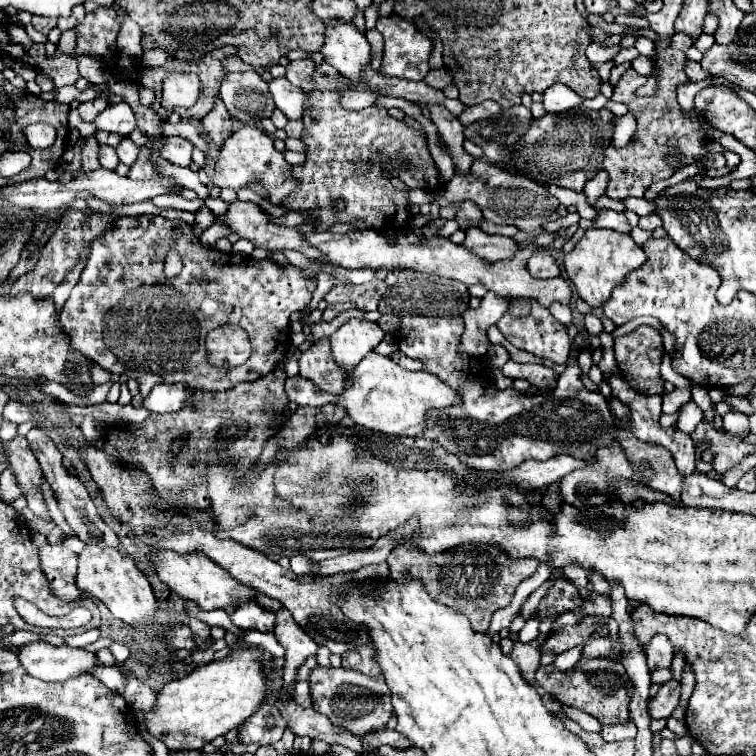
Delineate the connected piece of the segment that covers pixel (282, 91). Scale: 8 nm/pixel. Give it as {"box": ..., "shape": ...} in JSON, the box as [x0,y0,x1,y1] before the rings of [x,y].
{"box":[270,78,308,122],"shape":[[[276,78],[270,82],[270,94],[274,96],[276,108],[280,108],[288,120],[302,122],[308,110],[308,96],[300,88],[292,86],[286,78]]]}

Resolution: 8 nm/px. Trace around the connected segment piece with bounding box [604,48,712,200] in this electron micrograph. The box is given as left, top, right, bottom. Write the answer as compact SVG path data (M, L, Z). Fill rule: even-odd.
M666 48L654 56L657 63L661 63L661 78L656 86L656 96L652 98L640 98L636 96L636 90L646 84L646 76L636 74L634 70L626 70L614 88L614 102L622 102L628 106L628 110L636 116L638 128L636 128L636 140L632 144L626 144L624 148L614 148L612 144L604 152L604 168L610 176L606 196L614 200L624 200L630 196L642 198L646 188L662 178L668 178L674 174L678 166L692 164L694 160L706 156L706 144L710 144L710 136L706 134L708 120L700 112L682 112L676 102L676 88L680 84L686 84L688 78L684 74L684 62L686 56L682 50ZM672 148L680 152L680 156L672 154ZM666 156L678 158L678 166L672 166L666 162Z

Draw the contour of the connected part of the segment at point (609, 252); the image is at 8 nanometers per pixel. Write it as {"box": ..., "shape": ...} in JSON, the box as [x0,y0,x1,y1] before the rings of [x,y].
{"box":[564,228,646,308],"shape":[[[588,228],[584,236],[576,242],[574,250],[566,254],[564,258],[564,268],[568,278],[574,282],[580,298],[590,306],[598,308],[602,306],[612,290],[624,282],[624,276],[636,268],[640,268],[646,260],[646,254],[642,246],[638,246],[630,234],[622,234],[616,230],[598,230],[598,228]]]}

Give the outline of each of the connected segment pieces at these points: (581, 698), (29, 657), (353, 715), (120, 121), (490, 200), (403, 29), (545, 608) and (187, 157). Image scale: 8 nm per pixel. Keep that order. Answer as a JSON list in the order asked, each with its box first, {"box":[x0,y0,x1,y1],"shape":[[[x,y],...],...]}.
[{"box":[536,658,630,724],"shape":[[[580,658],[578,664],[568,672],[540,668],[536,672],[536,682],[560,704],[574,706],[574,708],[594,716],[600,724],[624,724],[630,720],[630,714],[628,714],[630,694],[628,694],[628,686],[626,686],[626,684],[630,684],[630,680],[626,676],[626,670],[618,662],[610,662],[610,660],[602,660],[602,658],[594,658],[594,660]]]},{"box":[18,642,98,682],"shape":[[[46,642],[26,644],[22,646],[18,658],[32,676],[46,682],[64,682],[68,678],[88,674],[94,666],[98,666],[96,654],[68,644],[62,646],[52,646]]]},{"box":[310,666,392,736],"shape":[[[316,666],[310,672],[310,696],[312,696],[312,708],[324,716],[330,718],[332,726],[344,728],[350,734],[362,736],[368,734],[380,726],[384,726],[384,722],[388,722],[390,714],[392,714],[392,704],[388,698],[388,686],[384,682],[382,676],[364,676],[356,670],[348,670],[348,668],[324,668],[324,666]]]},{"box":[94,102,136,138],"shape":[[[120,102],[114,106],[108,106],[102,114],[96,116],[94,120],[98,130],[108,130],[108,132],[116,132],[124,138],[128,138],[134,130],[136,130],[136,118],[134,112],[128,104]]]},{"box":[444,156,560,230],"shape":[[[484,156],[474,158],[466,174],[454,174],[454,178],[444,188],[444,198],[448,202],[472,200],[480,206],[486,220],[492,220],[496,224],[514,224],[520,230],[536,230],[548,220],[558,220],[558,206],[560,206],[560,202],[556,202],[556,198],[552,198],[548,190],[534,184],[534,180],[522,178],[518,174],[510,174],[500,166],[488,162]]]},{"box":[376,12,432,80],"shape":[[[394,12],[390,16],[378,18],[376,28],[384,36],[384,58],[382,58],[380,72],[384,76],[396,76],[396,78],[406,78],[406,80],[424,80],[426,74],[430,72],[428,58],[432,52],[432,42],[422,32],[418,32],[410,20],[404,20]]]},{"box":[534,576,582,620],"shape":[[[560,576],[548,588],[546,596],[538,604],[538,608],[534,612],[534,618],[544,620],[544,618],[550,618],[550,616],[564,614],[568,610],[576,610],[580,606],[582,606],[582,598],[578,594],[578,588],[566,576]]]},{"box":[160,136,192,166],"shape":[[[178,136],[166,138],[166,146],[160,150],[160,156],[176,166],[190,166],[192,164],[192,144]]]}]

